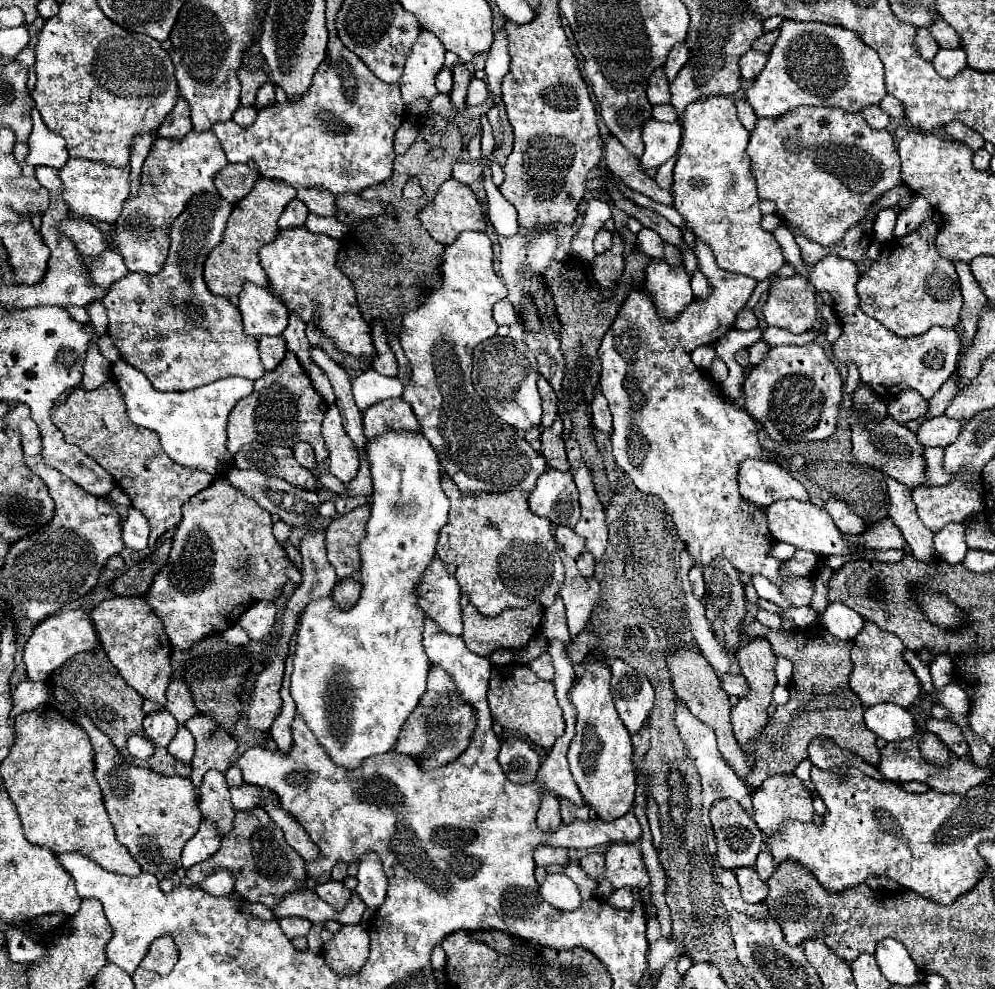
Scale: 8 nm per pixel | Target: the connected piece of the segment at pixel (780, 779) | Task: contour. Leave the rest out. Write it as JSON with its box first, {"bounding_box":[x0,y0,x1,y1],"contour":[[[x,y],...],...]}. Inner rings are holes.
{"bounding_box":[751,775,813,835],"contour":[[[773,775],[767,777],[761,787],[757,787],[751,795],[753,809],[755,809],[755,823],[765,835],[771,835],[779,829],[779,825],[787,819],[797,819],[803,823],[813,821],[813,805],[811,805],[811,791],[805,783],[795,775]]]}

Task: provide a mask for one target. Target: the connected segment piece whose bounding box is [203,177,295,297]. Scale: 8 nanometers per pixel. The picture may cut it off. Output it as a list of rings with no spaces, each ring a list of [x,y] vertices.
[[[259,177],[251,193],[233,207],[233,213],[229,215],[227,227],[223,231],[223,241],[209,253],[203,267],[205,283],[213,295],[225,295],[225,297],[237,295],[245,281],[257,283],[261,287],[269,287],[269,279],[259,265],[257,251],[265,243],[275,239],[277,219],[291,199],[295,199],[295,189],[291,185],[287,185],[285,181]]]

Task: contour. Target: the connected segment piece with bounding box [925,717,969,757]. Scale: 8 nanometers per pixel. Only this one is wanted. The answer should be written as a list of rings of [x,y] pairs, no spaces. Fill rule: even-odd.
[[[931,717],[931,719],[925,723],[925,727],[927,727],[927,731],[931,731],[931,733],[935,733],[939,739],[943,739],[945,745],[947,745],[949,749],[953,749],[953,753],[955,753],[957,757],[963,757],[963,755],[969,753],[969,745],[967,745],[967,741],[965,741],[965,737],[963,737],[961,727],[957,727],[957,723],[949,721],[949,719],[939,721],[939,719],[933,719],[933,717]]]

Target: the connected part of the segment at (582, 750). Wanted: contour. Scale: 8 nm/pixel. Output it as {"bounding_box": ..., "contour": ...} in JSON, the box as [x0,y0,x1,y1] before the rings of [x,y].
{"bounding_box":[569,659,633,821],"contour":[[[587,659],[583,667],[583,677],[577,679],[571,689],[571,703],[577,709],[577,733],[569,749],[569,767],[585,805],[589,805],[601,821],[613,821],[623,817],[633,807],[633,745],[623,721],[613,707],[609,691],[611,673],[607,663],[599,659]]]}

